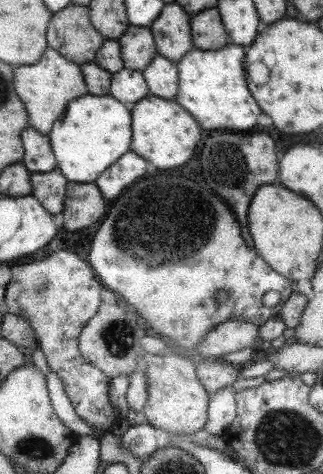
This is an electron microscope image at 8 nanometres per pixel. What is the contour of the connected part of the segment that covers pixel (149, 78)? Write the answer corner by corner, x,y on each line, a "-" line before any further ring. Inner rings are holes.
157,54
142,73
150,94
163,97
164,100
174,100
178,86
177,66
174,61

